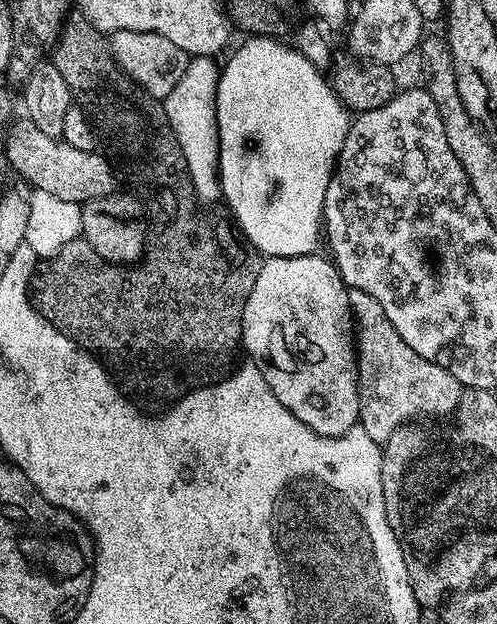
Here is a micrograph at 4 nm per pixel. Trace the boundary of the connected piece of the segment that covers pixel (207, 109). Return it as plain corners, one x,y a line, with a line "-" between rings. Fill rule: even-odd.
194,56
188,60
186,71
169,97
163,100
168,119
176,123
178,143
182,147
188,175
192,179
195,196
200,201
220,198
219,134
216,129
216,89
220,68
212,56

